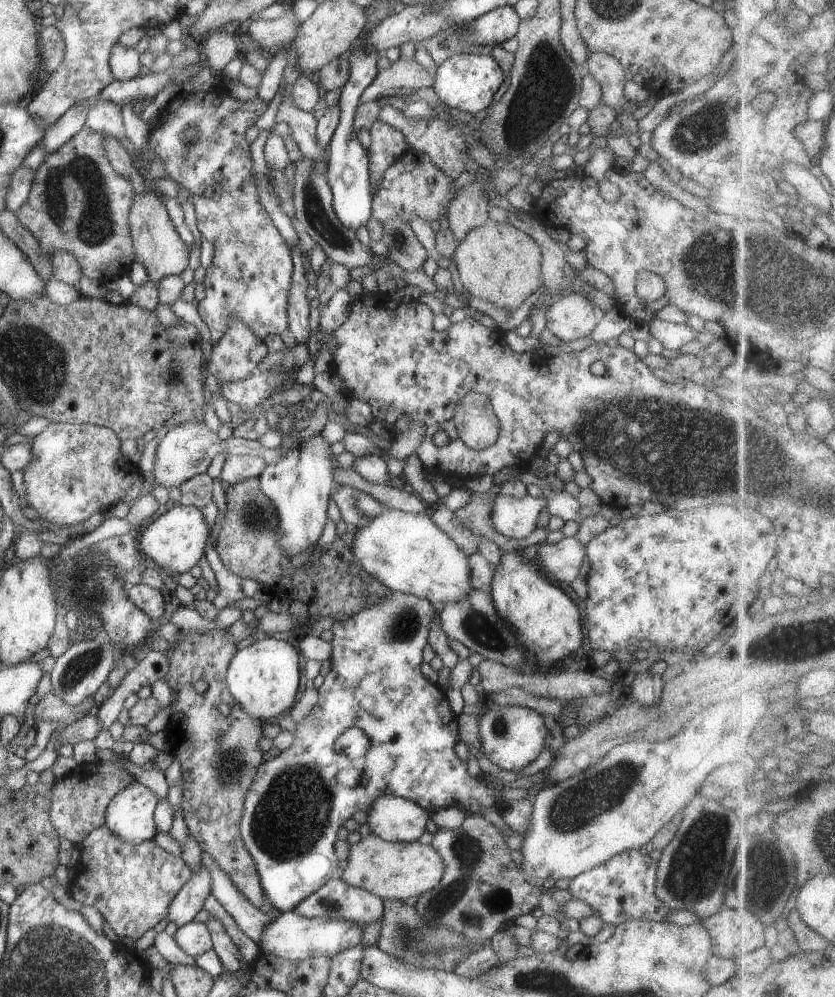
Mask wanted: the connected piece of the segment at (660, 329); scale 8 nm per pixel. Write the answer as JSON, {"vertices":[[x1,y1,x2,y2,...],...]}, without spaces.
{"vertices":[[656,316,649,322,649,333,659,340,664,348,672,350,682,348,697,336,697,332,685,323,671,323]]}

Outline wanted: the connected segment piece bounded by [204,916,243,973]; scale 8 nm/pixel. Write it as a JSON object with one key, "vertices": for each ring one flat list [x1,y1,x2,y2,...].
{"vertices":[[211,916,204,924,209,928,212,948,220,958,225,970,230,973,238,972,242,968,243,956,238,946,228,936,222,923]]}

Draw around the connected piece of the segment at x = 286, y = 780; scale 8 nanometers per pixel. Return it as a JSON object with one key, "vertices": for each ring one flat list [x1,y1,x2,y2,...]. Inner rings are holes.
{"vertices":[[389,590,389,594,382,599,382,602,379,602,378,605,372,605,370,608,367,609,362,609,359,613,356,613,354,616,351,616,350,618,346,618,341,621,335,621,333,624,333,627,331,628,333,632,333,638,332,641,330,641,330,644,332,645,332,656,331,656,331,670,326,674,324,677,324,683,317,688,318,693,319,693,319,699,318,699,318,705,315,706,315,708,310,712,310,714,307,714,304,717,304,720,300,721,297,723,297,732,295,733,295,739,294,743,288,750,285,752,280,753,280,756,276,757,273,760,270,760,269,762,264,762,262,763,257,770,257,775,255,778,255,781,250,785,250,790,247,792,247,795,245,796,245,801,243,804,243,815,239,824,239,829,241,832,241,837,243,840,243,843,245,844,245,847,248,849,248,852,252,855,252,858,254,859,254,862,256,863,256,868,260,877,260,882,265,894,265,902,270,902,273,906,273,910,279,911,280,913,285,913,286,911,293,911,294,907,300,902,303,901,305,898,308,898,312,893,315,893,321,886,324,886,329,880,332,879,338,879,339,876,341,875,341,872,339,870,339,858,336,856,336,851,335,851,335,844,337,843,337,838,336,838,336,833,338,830,340,830,340,827,342,826,343,822,347,820,348,818,351,818,352,814,356,812,357,810,363,810,366,811,367,808,376,800,379,796,384,796,384,795,394,795,403,799,408,799,411,801,414,801,416,804,419,804,425,811,428,811,431,813,432,811,438,810,438,809,445,809,448,807,460,807,464,812,470,815,479,815,479,814,473,814,480,808,480,806,484,806,484,808,488,808,491,806,494,806,498,812,499,808,503,807,502,800,496,800,494,796,494,792,496,791,494,787,491,784,487,783,487,780,484,778,481,778,480,776,477,778,471,778,468,775,468,769,466,764,464,762,461,762,458,756,456,755,456,752,454,751,454,746,456,743,459,742,459,732,458,732,458,719,461,718,459,717,454,711,451,710,450,706,448,705,447,697,445,694,445,691,438,686,438,684,432,684,432,682,429,682,424,675,422,675,422,672,420,671,420,666,424,660,422,659,422,649,424,646,426,646,427,642,427,636,429,633,429,624,435,619,435,616,439,616,439,606,433,606,428,602,426,599,421,599,420,597,415,597,414,595,407,595,401,592,394,592],[352,727,358,727,366,736,369,738,370,741,370,746,368,747,368,750,366,751,366,754,363,756,362,759,357,759,357,760,352,760,352,761,345,761,342,757,342,753,340,750,337,748,335,742,336,739,346,730],[345,763,347,763,348,766,350,767,356,767,360,768,364,771,364,776,362,779,362,782,356,786,356,788,348,788,345,786,342,786,341,784,338,784,338,781,336,780,336,774,338,774,338,771,342,768,345,767]]}

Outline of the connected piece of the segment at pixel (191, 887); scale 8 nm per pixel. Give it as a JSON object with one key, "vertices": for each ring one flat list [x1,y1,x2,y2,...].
{"vertices":[[201,860,200,870,191,876,169,904,166,920,181,927,194,919,203,910,206,897,211,893,212,876]]}

